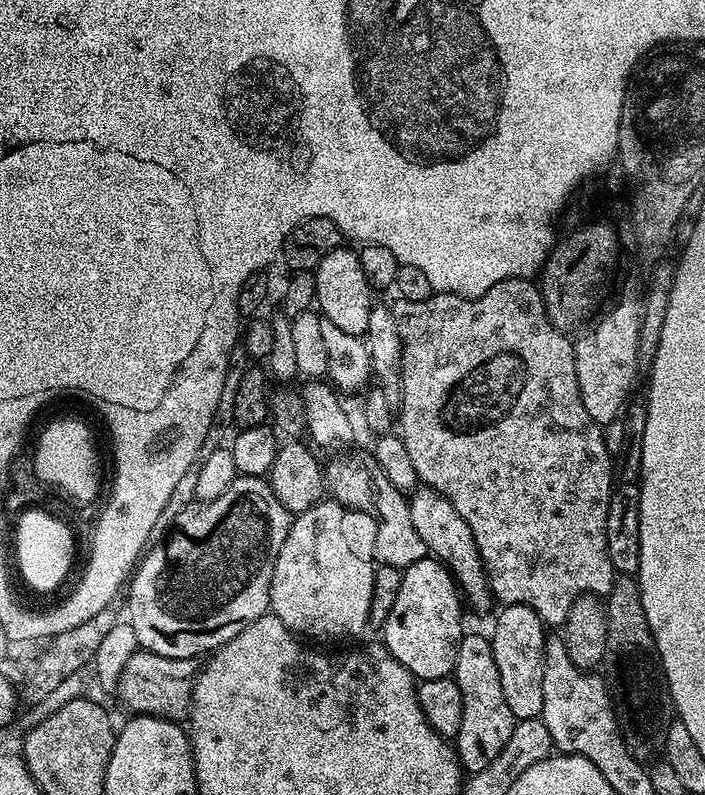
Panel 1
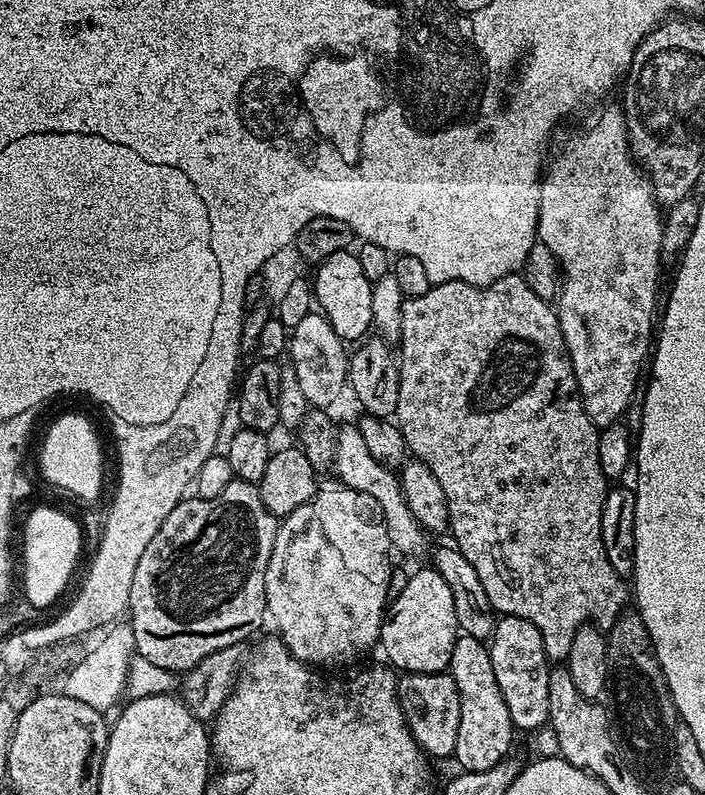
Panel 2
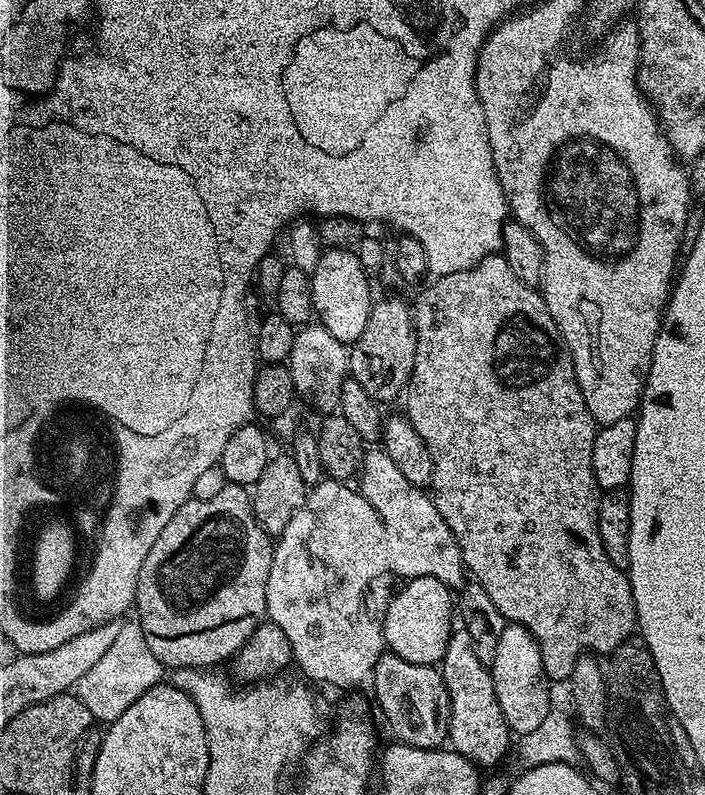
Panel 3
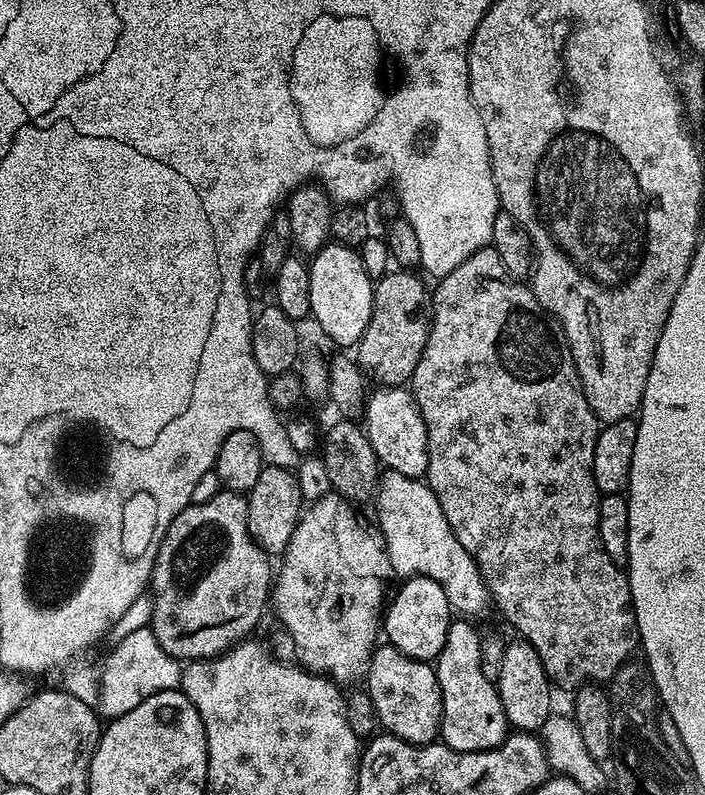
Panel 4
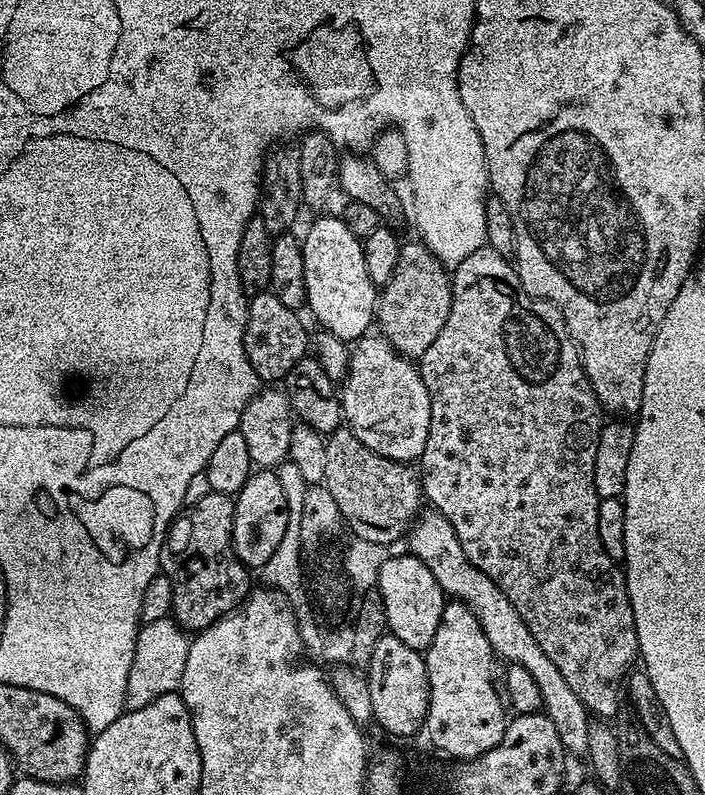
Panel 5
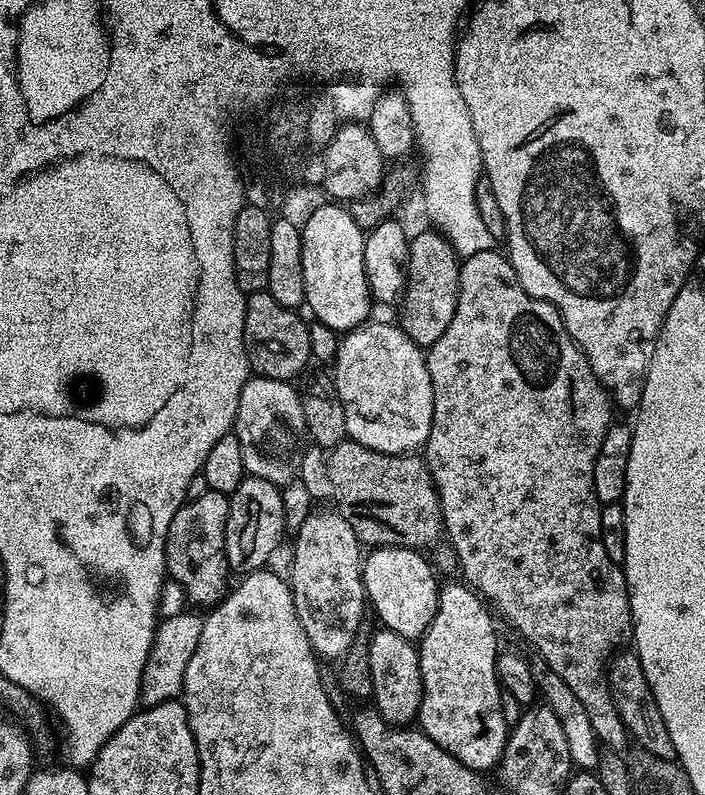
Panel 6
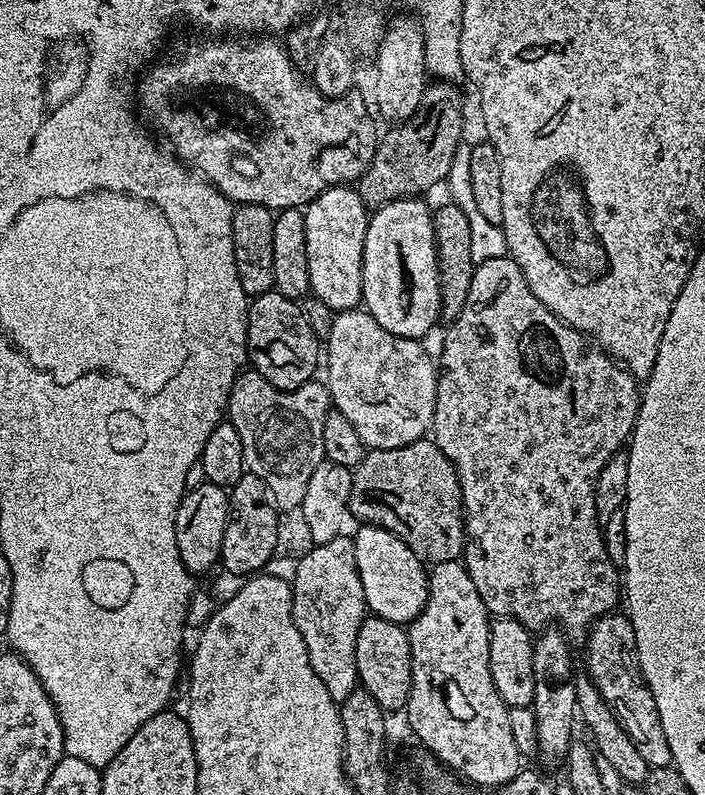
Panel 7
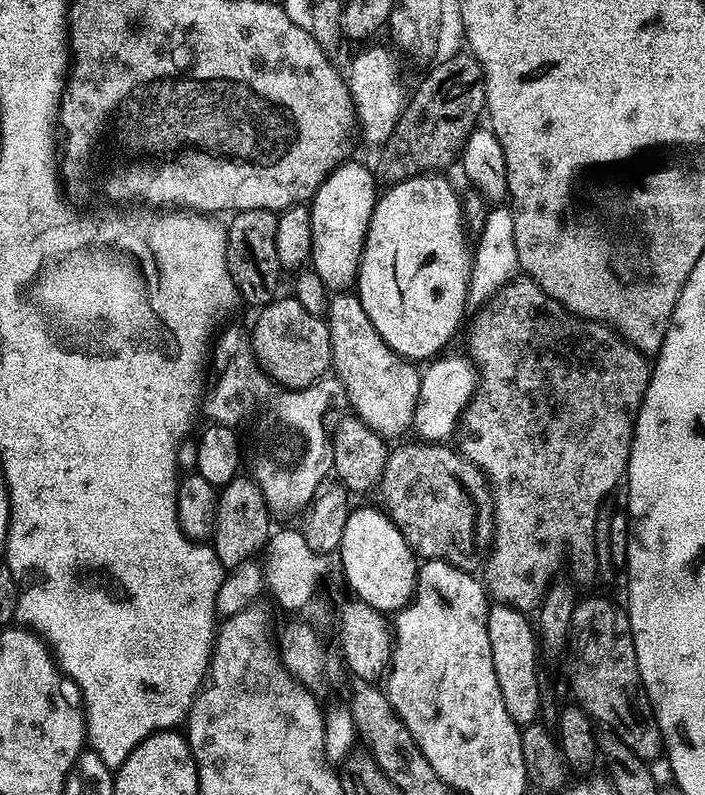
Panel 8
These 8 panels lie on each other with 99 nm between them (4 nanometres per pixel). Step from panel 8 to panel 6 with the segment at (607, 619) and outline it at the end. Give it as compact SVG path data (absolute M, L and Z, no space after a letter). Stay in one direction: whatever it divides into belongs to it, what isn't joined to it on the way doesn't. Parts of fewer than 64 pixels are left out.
M617 651L606 665L606 679L614 706L639 751L649 752L663 760L676 760L674 742L670 742L670 730L666 730L666 722L662 722L662 710L658 710L658 702L654 702L646 674L642 674L642 662L635 651L624 651Z

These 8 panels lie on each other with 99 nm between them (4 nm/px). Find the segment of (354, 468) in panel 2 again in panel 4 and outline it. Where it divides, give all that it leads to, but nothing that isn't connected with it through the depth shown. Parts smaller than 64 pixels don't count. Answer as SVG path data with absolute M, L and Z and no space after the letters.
M385 471L381 475L375 500L378 516L376 524L381 532L384 552L386 556L388 554L391 568L400 575L400 578L430 577L432 581L438 582L453 611L466 618L476 618L472 616L482 613L488 604L490 606L492 595L481 576L480 568L474 562L471 554L459 542L457 536L453 534L446 514L443 513L442 506L438 503L437 496L425 481L401 472Z

